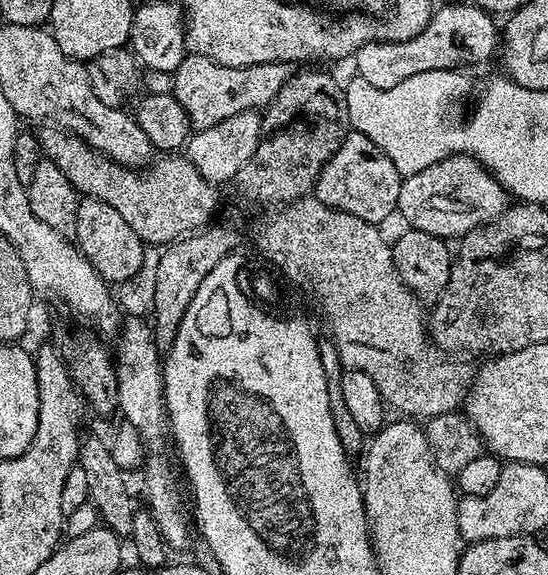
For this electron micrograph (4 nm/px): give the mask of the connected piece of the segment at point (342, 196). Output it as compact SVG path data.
M351 130L320 170L313 195L330 208L353 214L353 218L361 218L379 226L382 225L382 220L396 215L403 182L404 177L399 175L397 166L393 166L390 158L373 142L369 142L365 134Z

